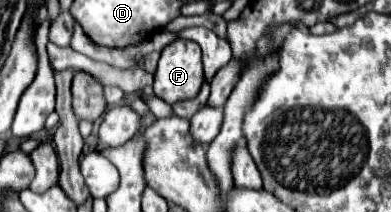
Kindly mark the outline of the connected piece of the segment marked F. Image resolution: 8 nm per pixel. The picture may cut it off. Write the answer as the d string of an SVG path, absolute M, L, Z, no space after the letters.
M177 39L169 43L159 59L153 91L157 97L169 105L193 99L203 83L201 47L187 39Z

